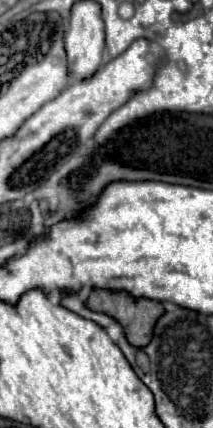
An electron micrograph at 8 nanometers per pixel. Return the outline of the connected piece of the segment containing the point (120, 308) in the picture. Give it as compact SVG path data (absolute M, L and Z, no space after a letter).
M107 291L107 315L123 325L129 343L135 347L145 347L151 341L155 323L163 313L165 307L159 301L135 299L127 291Z

